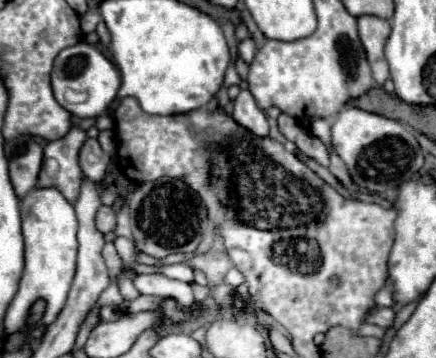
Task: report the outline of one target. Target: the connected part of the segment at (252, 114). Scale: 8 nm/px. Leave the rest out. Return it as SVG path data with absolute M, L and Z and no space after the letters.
M241 90L241 94L237 96L233 118L237 120L237 124L241 124L245 130L253 132L255 136L267 136L269 134L267 116L257 106L257 102L249 90Z

